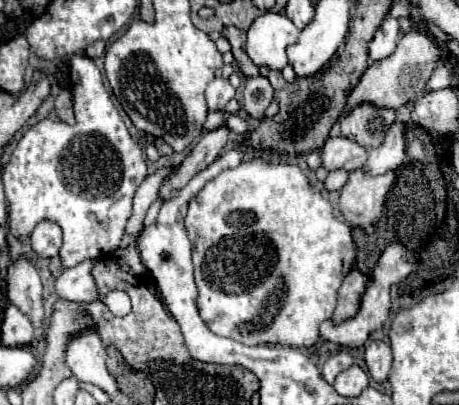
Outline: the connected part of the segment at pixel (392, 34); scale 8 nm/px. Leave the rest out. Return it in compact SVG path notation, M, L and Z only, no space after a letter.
M386 18L370 40L370 58L382 60L396 50L396 42L400 36L400 24L392 18Z

